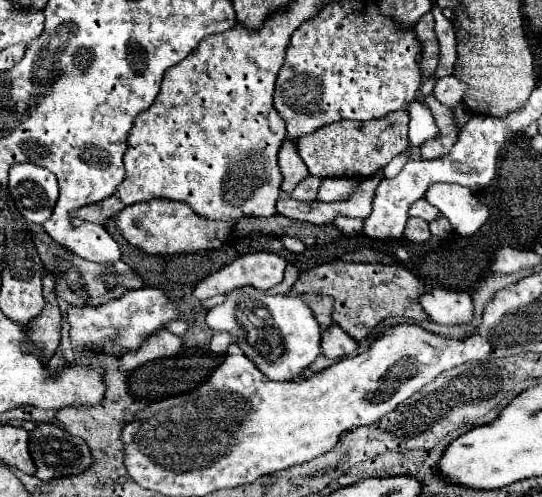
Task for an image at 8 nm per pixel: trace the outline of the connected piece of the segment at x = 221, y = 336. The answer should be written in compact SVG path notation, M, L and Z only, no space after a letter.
M217 332L211 338L209 350L216 354L223 354L227 350L229 344L234 343L235 338L231 338L227 332Z

